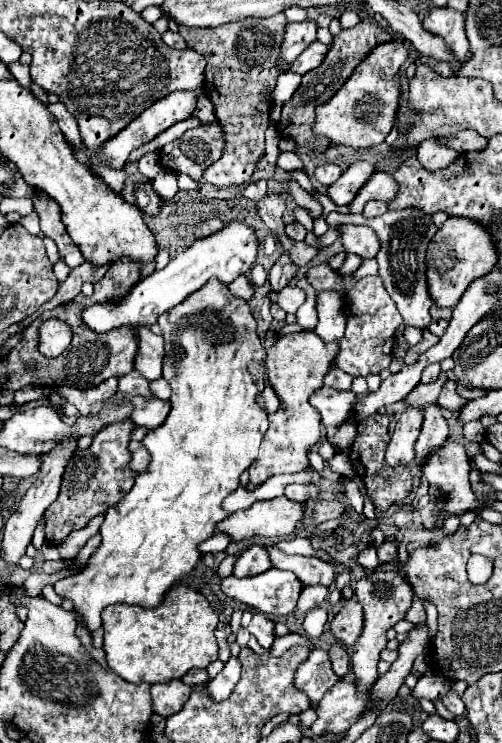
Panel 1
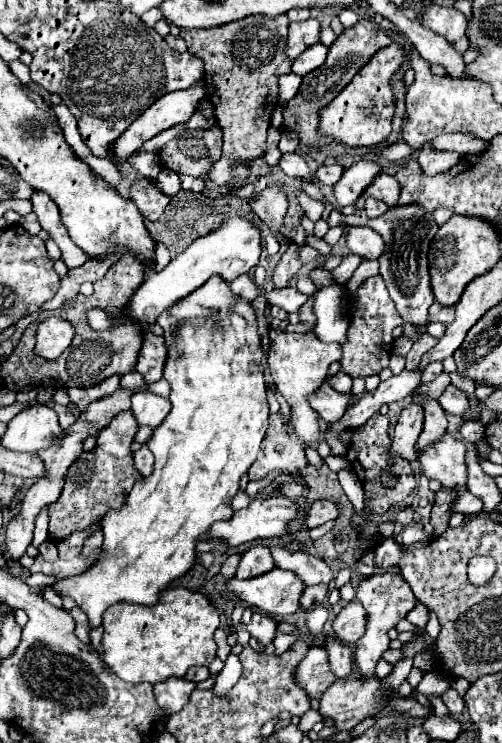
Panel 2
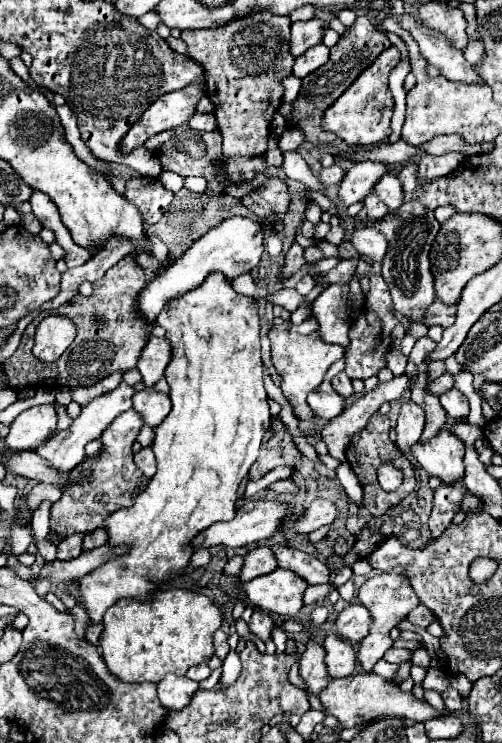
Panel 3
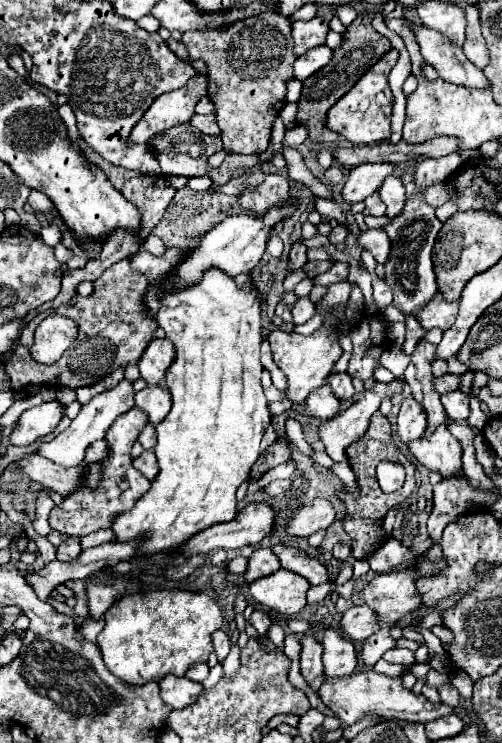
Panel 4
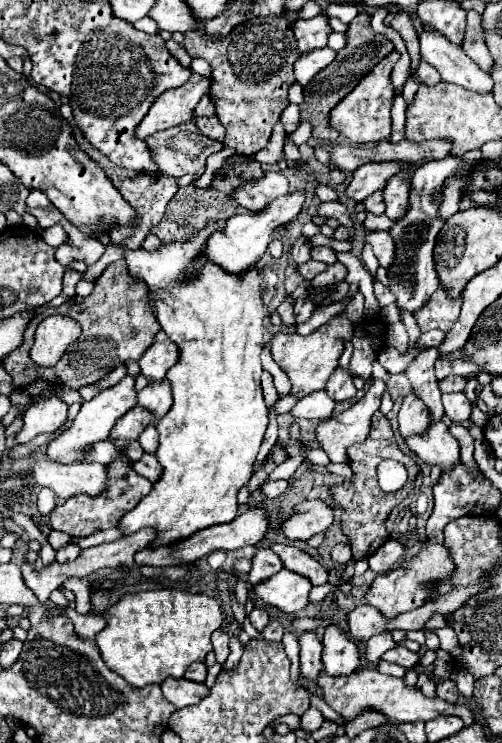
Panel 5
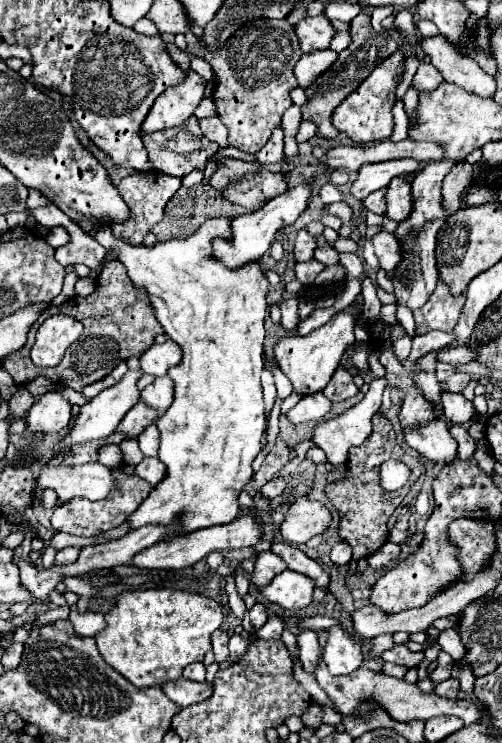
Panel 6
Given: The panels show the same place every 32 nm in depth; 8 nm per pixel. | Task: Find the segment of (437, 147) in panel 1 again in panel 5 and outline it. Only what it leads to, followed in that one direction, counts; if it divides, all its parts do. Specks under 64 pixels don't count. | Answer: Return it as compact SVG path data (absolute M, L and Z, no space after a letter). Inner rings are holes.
M447 156L444 160L428 160L420 164L412 174L410 208L406 216L398 220L396 226L390 230L396 242L396 262L388 270L388 278L392 284L390 290L396 296L398 308L416 312L430 300L430 296L440 284L434 270L434 244L436 244L436 234L442 228L442 220L438 218L438 204L432 200L432 192L438 192L451 170L455 170L461 163L462 160L455 156Z

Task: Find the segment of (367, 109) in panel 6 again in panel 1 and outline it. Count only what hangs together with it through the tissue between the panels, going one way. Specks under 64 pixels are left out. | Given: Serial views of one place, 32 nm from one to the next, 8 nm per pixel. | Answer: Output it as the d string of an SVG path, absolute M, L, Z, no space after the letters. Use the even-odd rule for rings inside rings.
M398 40L376 46L340 88L340 92L316 108L314 132L330 138L334 144L344 144L350 148L370 148L382 144L394 126L400 104L400 70L406 60L408 50Z

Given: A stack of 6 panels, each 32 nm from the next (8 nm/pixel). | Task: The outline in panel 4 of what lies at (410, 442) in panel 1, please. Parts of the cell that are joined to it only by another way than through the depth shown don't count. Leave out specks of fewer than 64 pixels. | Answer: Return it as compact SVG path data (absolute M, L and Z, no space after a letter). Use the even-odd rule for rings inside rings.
M408 396L402 402L400 414L398 414L398 436L406 444L414 438L420 438L424 430L426 430L426 412L412 396Z

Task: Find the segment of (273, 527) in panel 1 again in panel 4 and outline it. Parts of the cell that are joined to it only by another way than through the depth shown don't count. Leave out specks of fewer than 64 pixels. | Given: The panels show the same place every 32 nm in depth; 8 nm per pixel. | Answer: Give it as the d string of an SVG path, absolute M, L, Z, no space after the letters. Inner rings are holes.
M260 502L260 504L248 504L244 510L236 514L234 520L224 524L214 524L212 528L206 528L204 532L198 532L184 544L184 552L188 552L188 558L196 554L208 554L212 550L224 548L242 548L242 546L254 546L262 538L266 538L272 532L276 510L272 506Z

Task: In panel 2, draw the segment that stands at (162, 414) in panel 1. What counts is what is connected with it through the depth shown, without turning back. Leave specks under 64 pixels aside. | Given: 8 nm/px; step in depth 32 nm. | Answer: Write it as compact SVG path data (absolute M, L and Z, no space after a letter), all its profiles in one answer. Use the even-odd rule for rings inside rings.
M150 390L136 392L132 396L132 412L134 412L134 416L138 418L140 424L156 428L168 416L170 400L158 396L158 394L150 392Z

